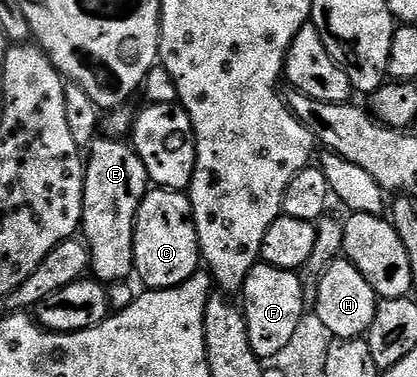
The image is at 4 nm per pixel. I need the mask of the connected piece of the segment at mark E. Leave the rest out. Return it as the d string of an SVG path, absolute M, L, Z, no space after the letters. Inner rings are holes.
M101 136L88 147L80 233L83 235L85 247L89 249L89 268L92 277L98 282L102 284L124 282L134 277L135 220L141 201L145 199L150 189L151 183L147 176L147 168L128 141L117 141Z

